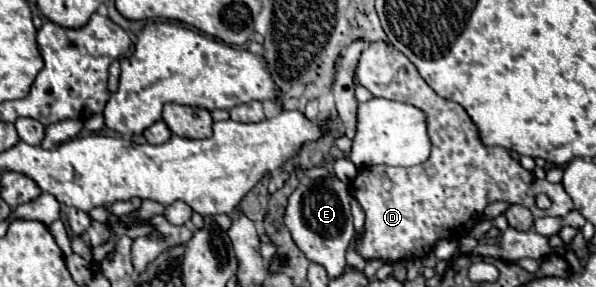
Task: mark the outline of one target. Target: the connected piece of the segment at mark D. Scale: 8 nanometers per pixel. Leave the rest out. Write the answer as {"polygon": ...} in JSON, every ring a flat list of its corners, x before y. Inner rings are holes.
{"polygon":[[383,41,367,45,355,71,355,85,367,87,375,97,403,101,423,109,433,143,431,157,421,165,373,165,361,169,353,181,355,199,365,211,365,235,355,243,355,251,365,261,381,259,385,263,395,263,425,257,435,241,465,237,473,229,473,225,467,223,475,223,483,209,493,201,523,205,535,217,559,217,573,209,571,197,563,193,561,183,549,183,545,179,535,179,533,183,533,175,505,149,483,145,479,129,467,111,459,103,439,97,419,75,415,65,395,47],[539,193,545,193,551,199,549,209,537,209,535,195]]}

